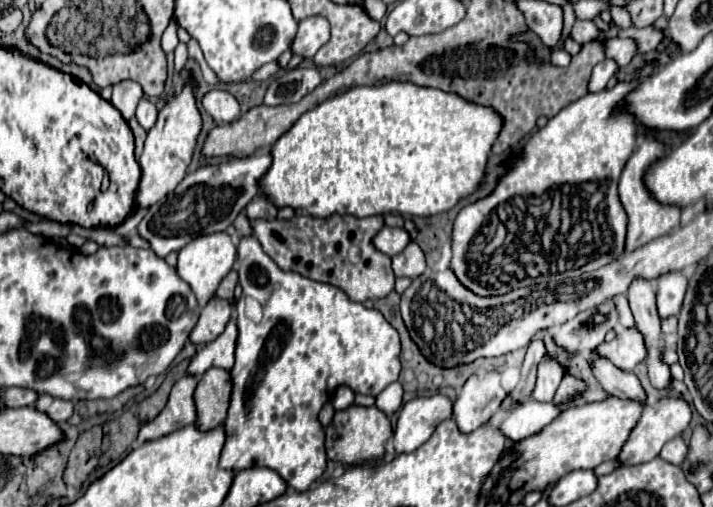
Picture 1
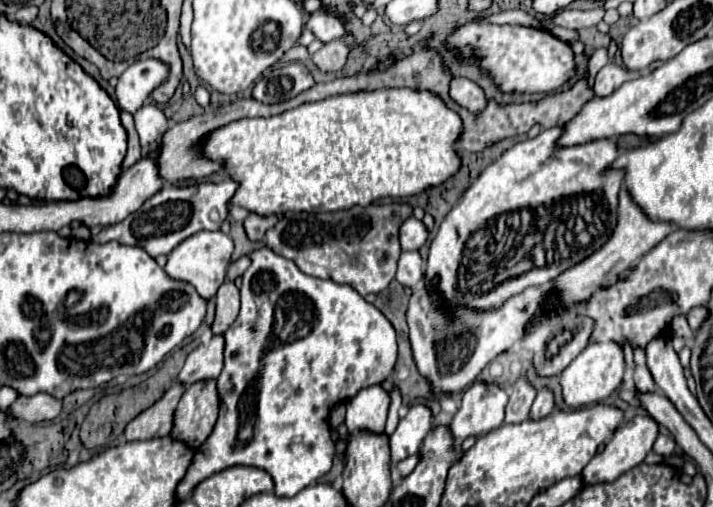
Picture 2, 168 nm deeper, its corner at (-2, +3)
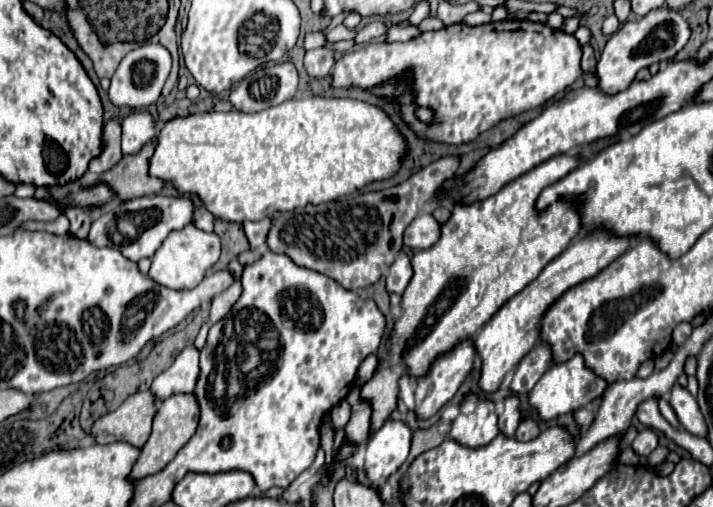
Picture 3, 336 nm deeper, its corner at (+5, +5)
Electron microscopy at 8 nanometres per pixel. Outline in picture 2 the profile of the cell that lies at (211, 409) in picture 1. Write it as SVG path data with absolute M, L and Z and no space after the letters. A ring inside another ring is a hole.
M199 380L187 386L175 412L173 436L191 446L201 446L215 428L219 394L215 380Z

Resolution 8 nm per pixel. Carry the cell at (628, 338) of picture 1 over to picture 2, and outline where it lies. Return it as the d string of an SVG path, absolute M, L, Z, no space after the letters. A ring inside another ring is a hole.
M591 342L561 374L563 398L571 408L589 406L605 400L613 390L619 388L625 372L625 354L619 342Z

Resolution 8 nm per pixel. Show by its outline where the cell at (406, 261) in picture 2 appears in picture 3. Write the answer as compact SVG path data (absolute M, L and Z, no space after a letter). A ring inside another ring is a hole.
M400 252L400 254L396 256L396 260L394 260L394 264L390 266L388 276L386 276L386 290L388 290L390 294L392 294L392 292L402 294L404 288L408 286L410 278L412 278L410 258L408 258L404 252Z

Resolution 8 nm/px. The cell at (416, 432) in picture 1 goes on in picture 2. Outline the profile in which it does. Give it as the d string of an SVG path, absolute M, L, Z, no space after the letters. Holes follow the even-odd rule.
M415 404L409 408L407 416L399 420L397 430L389 436L391 446L391 462L397 464L399 460L417 454L423 438L433 426L433 414L429 406Z

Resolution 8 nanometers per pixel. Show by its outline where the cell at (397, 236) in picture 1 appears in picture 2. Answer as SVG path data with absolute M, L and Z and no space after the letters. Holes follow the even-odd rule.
M413 216L403 222L399 230L399 242L401 250L419 250L427 242L427 230L421 220L415 220Z

